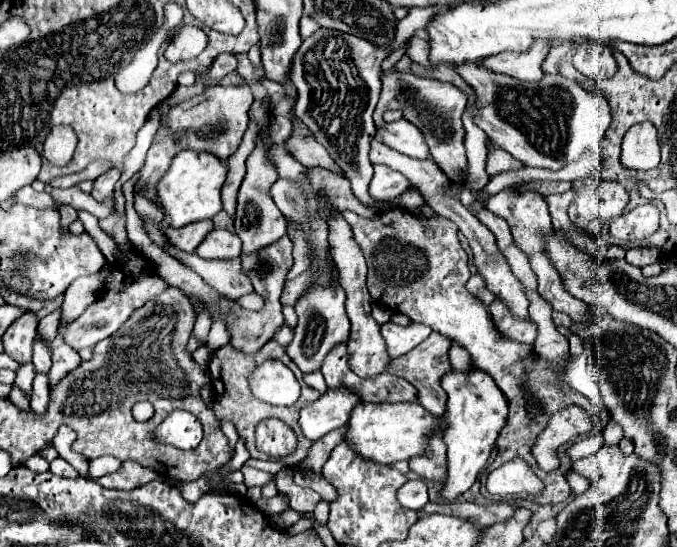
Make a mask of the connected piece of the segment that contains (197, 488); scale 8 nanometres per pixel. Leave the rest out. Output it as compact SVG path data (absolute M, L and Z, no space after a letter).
M204 478L196 480L196 482L188 482L188 484L180 484L178 486L180 494L184 494L186 502L196 502L206 490L208 490L208 484L204 482Z

